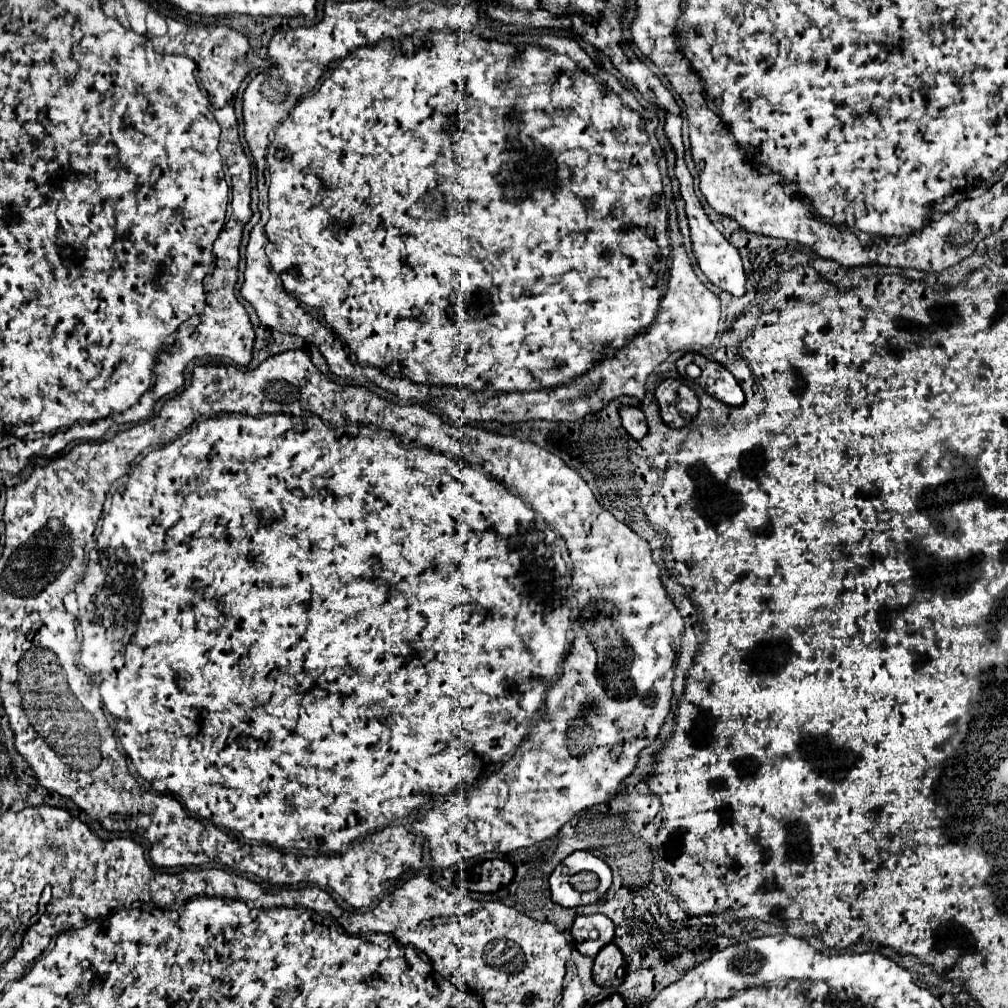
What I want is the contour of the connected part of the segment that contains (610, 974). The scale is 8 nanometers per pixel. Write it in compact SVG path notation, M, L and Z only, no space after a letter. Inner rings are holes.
M610 943L594 959L594 981L600 987L614 987L622 981L620 979L622 967L624 967L624 957L620 949L614 943Z

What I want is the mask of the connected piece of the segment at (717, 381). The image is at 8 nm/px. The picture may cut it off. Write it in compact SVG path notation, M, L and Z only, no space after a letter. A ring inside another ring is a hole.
M686 353L676 361L676 365L686 365L686 363L696 363L702 369L702 375L698 377L698 385L708 395L712 395L714 399L718 399L728 407L742 407L744 391L740 383L732 377L732 373L726 371L720 363L708 361L706 357L696 353Z

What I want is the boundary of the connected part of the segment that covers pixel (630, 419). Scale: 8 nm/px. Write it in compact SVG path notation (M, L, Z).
M622 407L620 417L622 417L622 427L628 431L628 435L632 439L642 441L646 437L646 433L648 433L646 417L638 407Z

